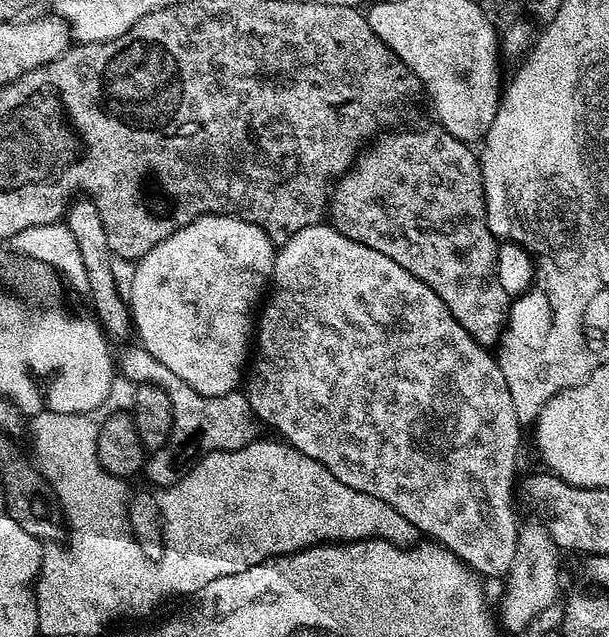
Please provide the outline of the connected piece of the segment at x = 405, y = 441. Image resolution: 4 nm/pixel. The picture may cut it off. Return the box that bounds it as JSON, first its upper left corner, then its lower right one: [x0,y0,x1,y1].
[243,224,523,579]

